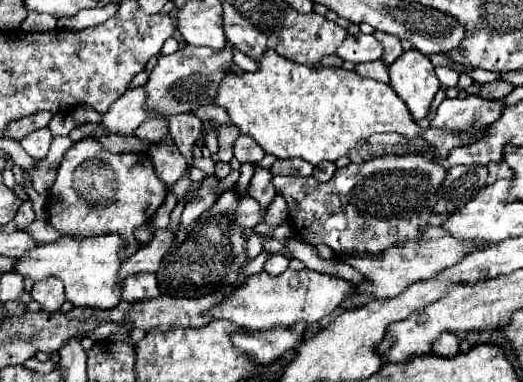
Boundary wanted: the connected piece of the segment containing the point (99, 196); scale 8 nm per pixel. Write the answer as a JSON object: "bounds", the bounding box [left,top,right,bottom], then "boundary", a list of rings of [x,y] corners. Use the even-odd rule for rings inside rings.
{"bounds":[49,137,169,259],"boundary":[[[85,137],[63,155],[51,193],[55,207],[49,209],[49,223],[59,233],[81,237],[119,233],[127,241],[121,259],[127,259],[137,251],[133,229],[153,219],[169,187],[155,177],[147,153],[109,153],[97,139]]]}

